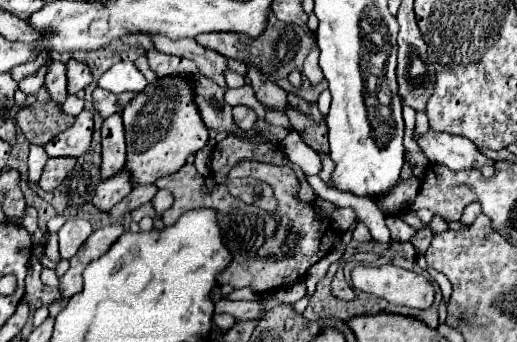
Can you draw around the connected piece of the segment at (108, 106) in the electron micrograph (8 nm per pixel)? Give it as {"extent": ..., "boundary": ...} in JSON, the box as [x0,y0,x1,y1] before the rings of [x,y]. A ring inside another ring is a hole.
{"extent":[92,88,136,118],"boundary":[[[94,88],[92,98],[94,98],[94,108],[100,112],[100,116],[102,116],[102,118],[108,118],[108,116],[124,110],[124,108],[136,98],[136,92],[112,94],[112,92],[108,92],[108,90]]]}

